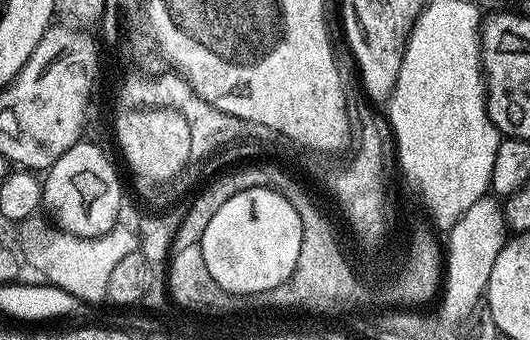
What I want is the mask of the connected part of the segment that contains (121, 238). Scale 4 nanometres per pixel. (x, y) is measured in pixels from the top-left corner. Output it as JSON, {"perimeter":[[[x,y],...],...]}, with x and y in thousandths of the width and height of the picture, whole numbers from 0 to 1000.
{"perimeter":[[[58,647],[42,685],[40,741],[45,747],[47,776],[55,788],[58,779],[81,829],[132,859],[155,891],[185,882],[191,888],[200,871],[204,818],[215,788],[240,750],[262,741],[260,688],[238,685],[223,659],[211,668],[211,679],[187,697],[147,697],[115,668],[85,662],[72,647]]]}

